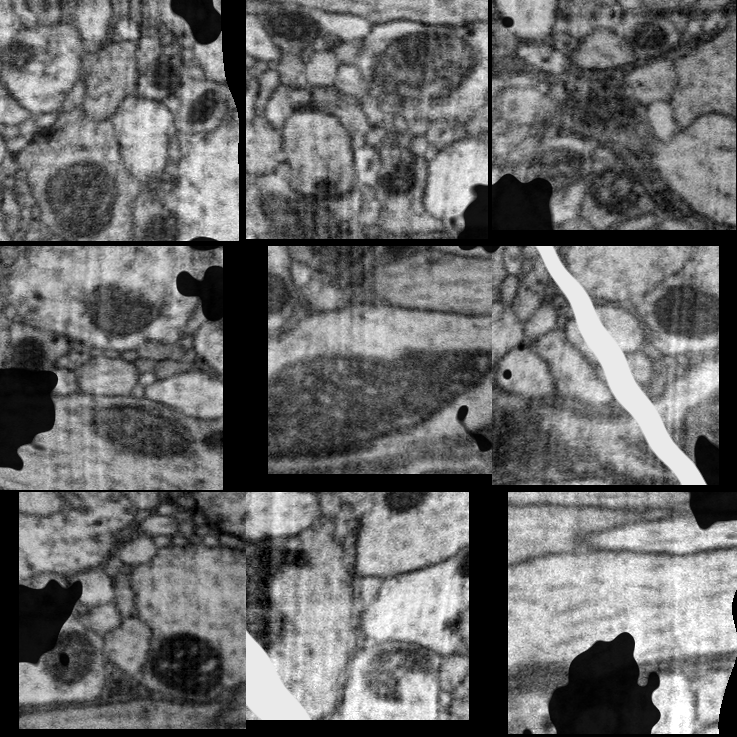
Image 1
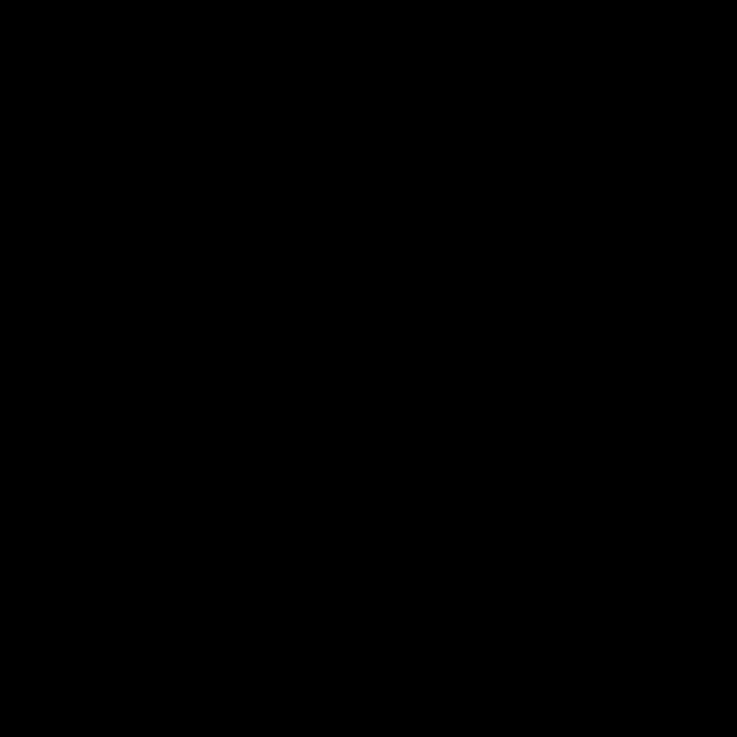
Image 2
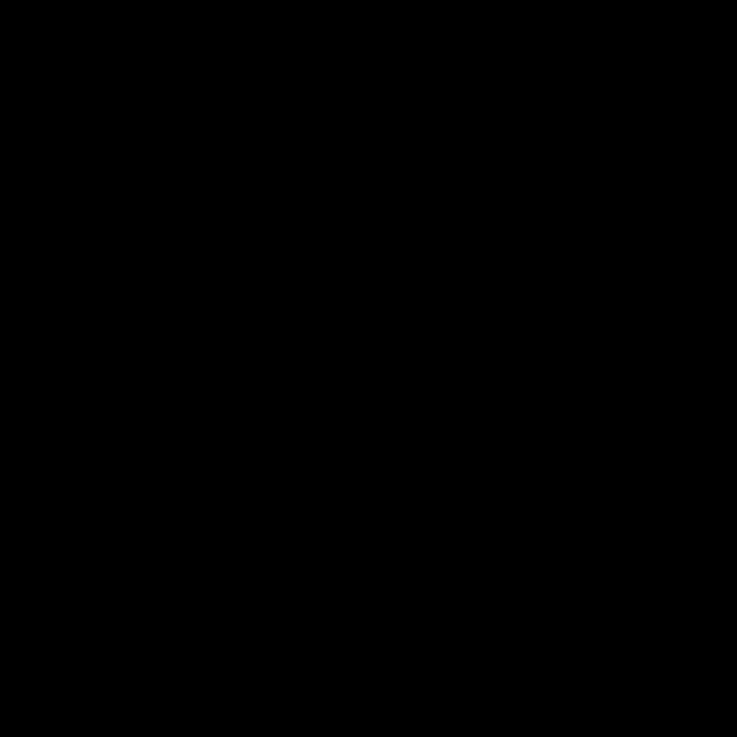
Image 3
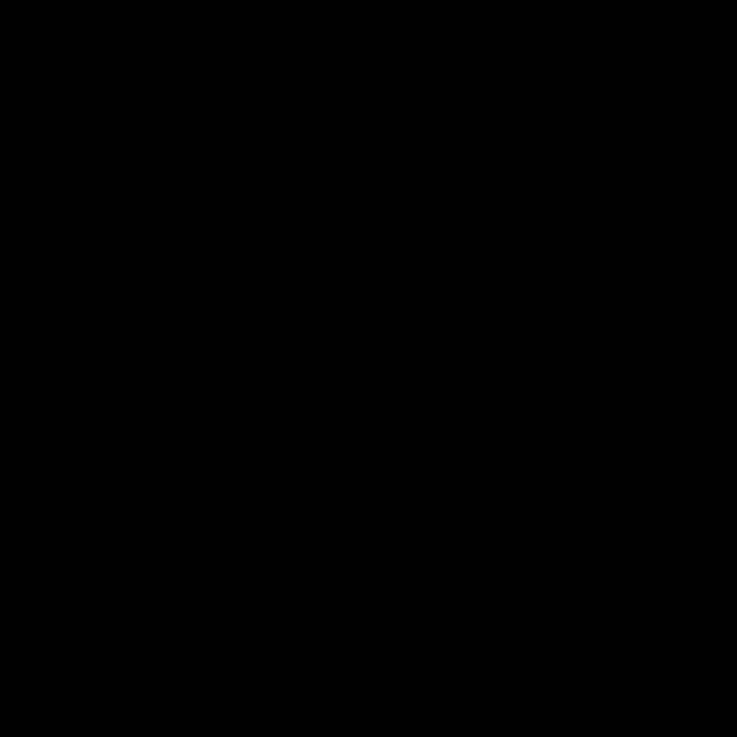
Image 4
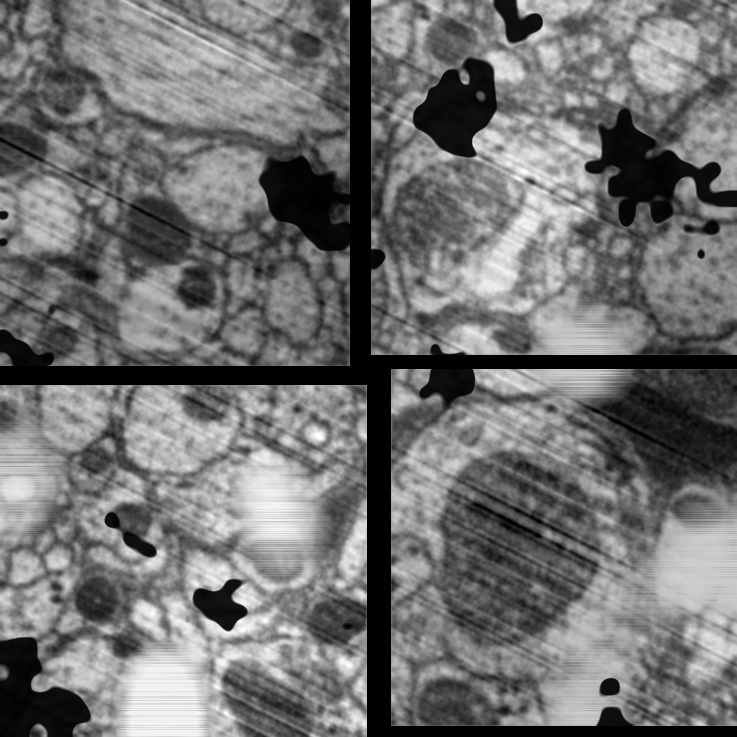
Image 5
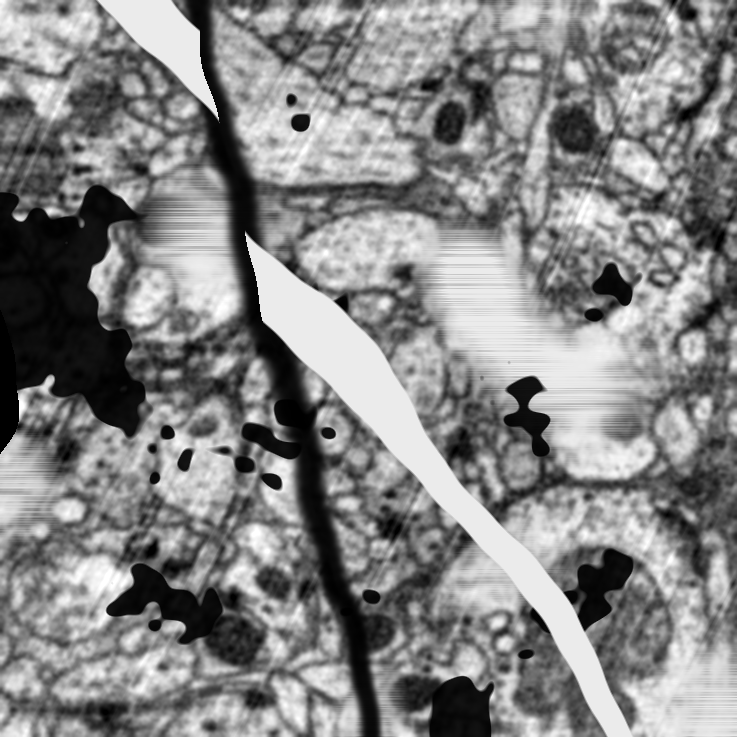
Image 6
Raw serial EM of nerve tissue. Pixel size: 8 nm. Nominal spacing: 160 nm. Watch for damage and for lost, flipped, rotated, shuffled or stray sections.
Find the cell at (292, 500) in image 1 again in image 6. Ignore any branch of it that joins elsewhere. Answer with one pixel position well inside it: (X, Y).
(210, 295)

